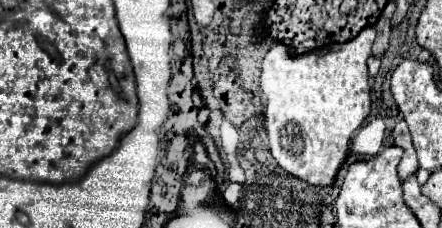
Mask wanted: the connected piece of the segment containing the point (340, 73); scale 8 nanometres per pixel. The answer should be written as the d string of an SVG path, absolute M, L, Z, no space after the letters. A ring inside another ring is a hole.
M267 51L259 77L259 93L265 105L265 129L271 145L271 155L285 173L303 179L313 187L333 183L339 165L343 163L355 131L363 125L371 107L371 87L367 59L371 51L311 51L293 59L289 51Z

